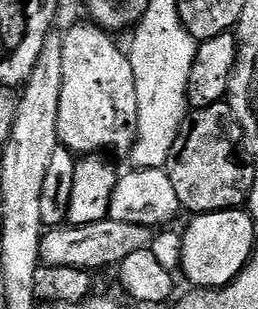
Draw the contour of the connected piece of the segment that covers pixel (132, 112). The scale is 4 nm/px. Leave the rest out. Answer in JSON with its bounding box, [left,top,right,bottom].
[57,23,138,155]

